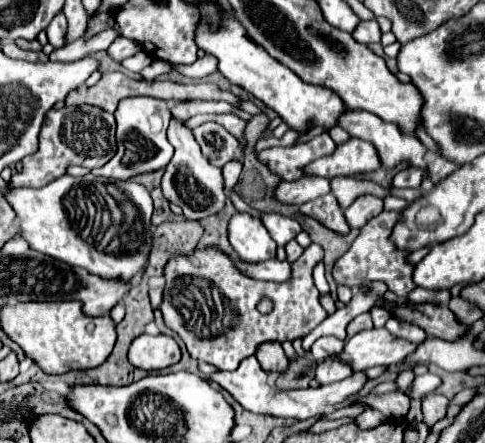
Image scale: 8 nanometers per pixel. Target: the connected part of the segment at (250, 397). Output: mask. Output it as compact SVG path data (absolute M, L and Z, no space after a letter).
M247 357L237 371L219 371L213 373L211 379L215 383L219 383L225 391L229 391L237 403L241 403L245 409L259 413L259 415L271 415L271 417L285 417L285 419L309 419L315 415L321 415L325 407L329 405L339 405L343 403L347 397L357 395L363 385L365 385L365 375L353 373L351 377L339 381L339 383L331 383L331 385L319 385L319 387L311 387L311 389L297 389L297 391L283 391L277 387L271 387L265 379L265 371L259 367L259 361L255 361L255 357Z

